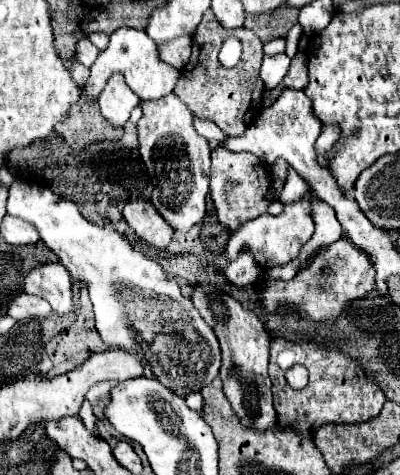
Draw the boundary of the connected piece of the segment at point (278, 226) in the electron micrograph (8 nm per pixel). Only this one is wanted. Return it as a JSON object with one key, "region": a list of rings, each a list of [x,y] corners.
{"region":[[[296,201],[296,203],[286,205],[284,213],[280,213],[278,217],[266,213],[266,215],[260,215],[252,221],[246,221],[238,231],[234,231],[230,235],[226,249],[224,249],[224,257],[228,261],[234,261],[242,253],[248,251],[248,253],[252,253],[252,257],[256,259],[260,269],[268,271],[272,267],[290,263],[300,253],[300,249],[306,245],[306,241],[312,237],[312,233],[314,233],[314,223],[310,217],[308,201]]]}

